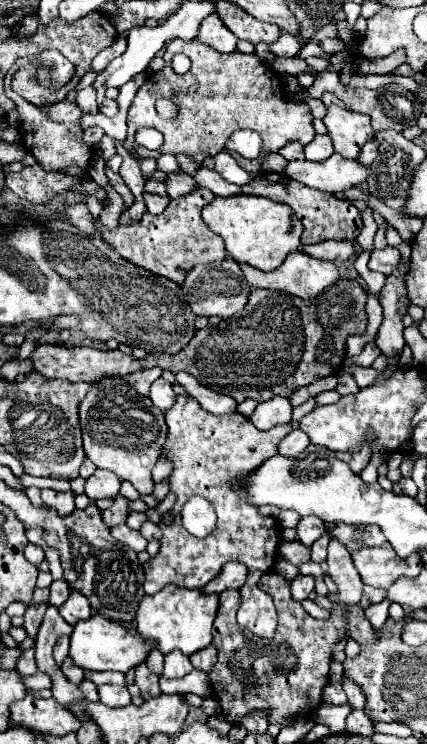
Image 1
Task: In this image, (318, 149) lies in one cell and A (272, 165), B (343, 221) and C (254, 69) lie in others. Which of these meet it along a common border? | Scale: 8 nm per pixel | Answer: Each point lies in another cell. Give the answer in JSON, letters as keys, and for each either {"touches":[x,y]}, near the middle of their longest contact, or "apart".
{"A":"apart","B":"apart","C":{"touches":[311,140]}}

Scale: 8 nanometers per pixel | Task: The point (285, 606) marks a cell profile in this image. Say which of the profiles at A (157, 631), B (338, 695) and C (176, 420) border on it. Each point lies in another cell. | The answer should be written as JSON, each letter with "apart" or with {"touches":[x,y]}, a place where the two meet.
{"A":{"touches":[214,619]},"B":{"touches":[321,691]},"C":{"touches":[251,631]}}

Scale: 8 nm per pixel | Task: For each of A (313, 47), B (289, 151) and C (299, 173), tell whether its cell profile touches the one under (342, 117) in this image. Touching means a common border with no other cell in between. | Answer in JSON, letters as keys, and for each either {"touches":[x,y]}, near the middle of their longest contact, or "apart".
{"A":"apart","B":"apart","C":{"touches":[345,156]}}

